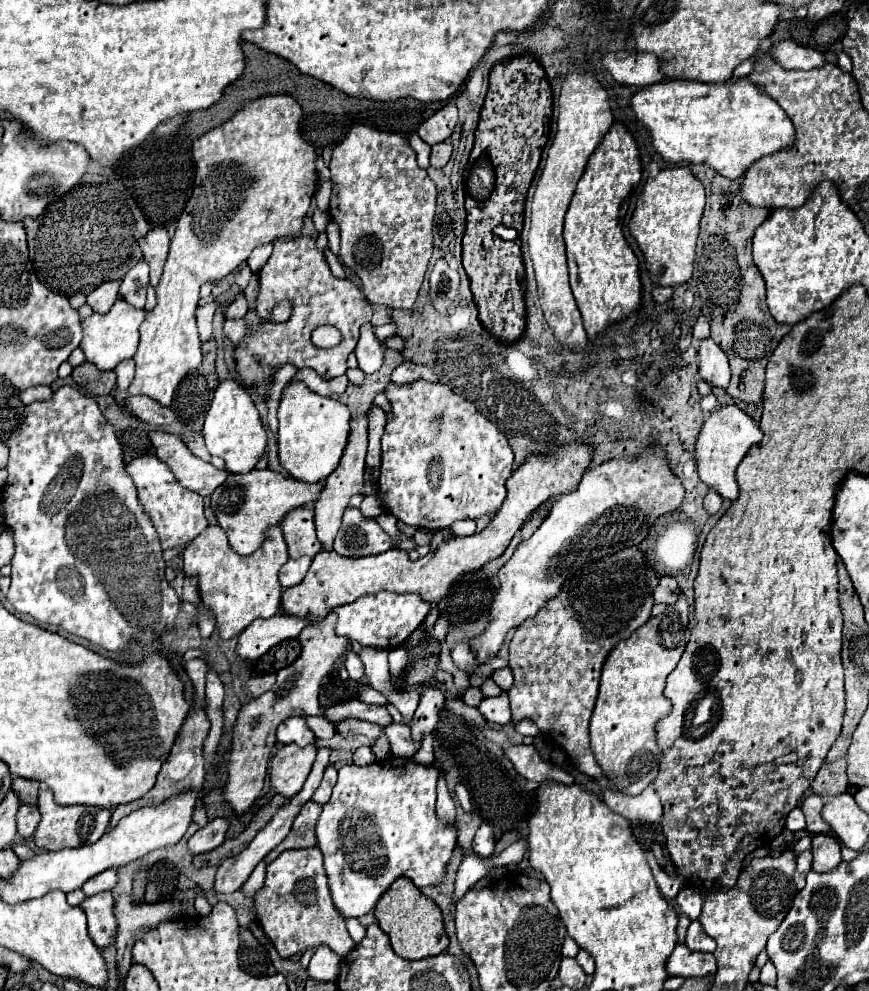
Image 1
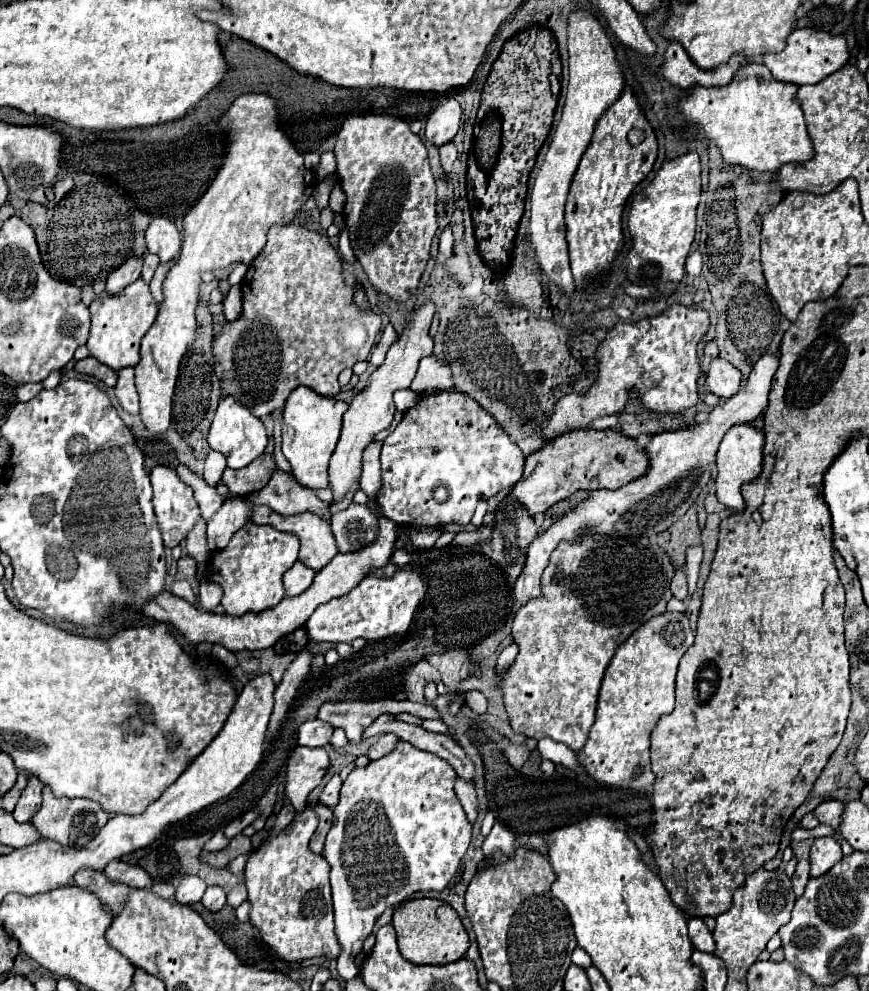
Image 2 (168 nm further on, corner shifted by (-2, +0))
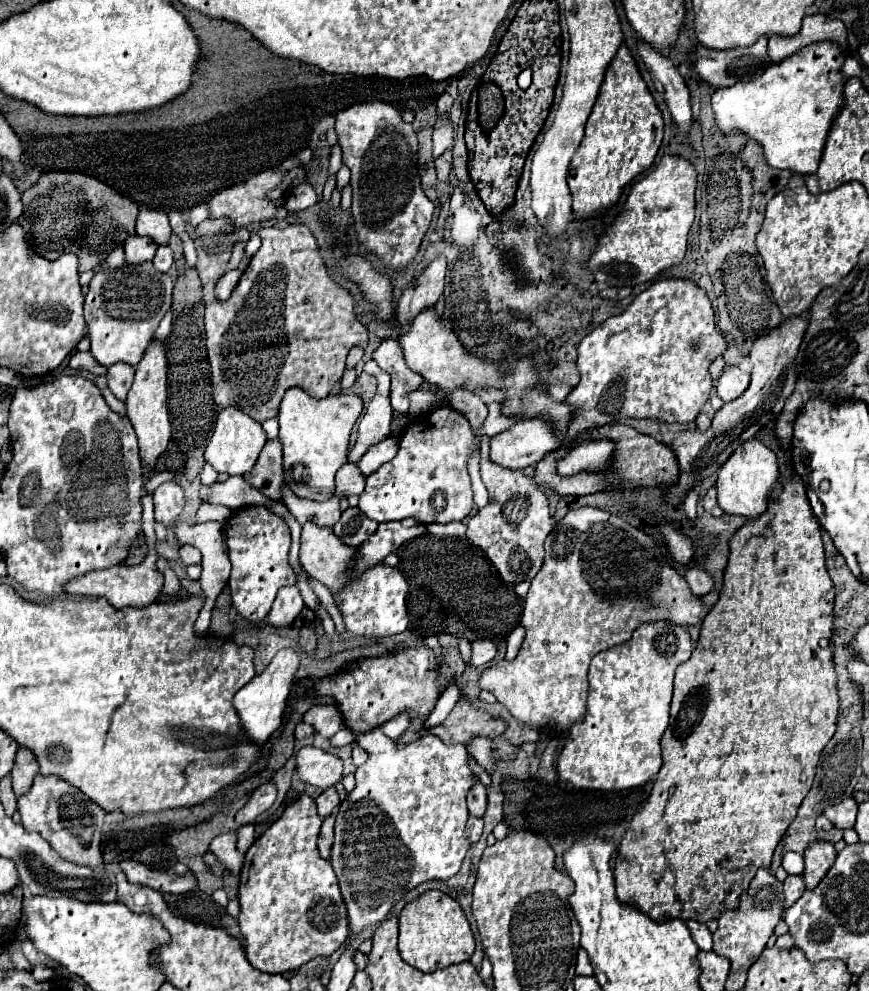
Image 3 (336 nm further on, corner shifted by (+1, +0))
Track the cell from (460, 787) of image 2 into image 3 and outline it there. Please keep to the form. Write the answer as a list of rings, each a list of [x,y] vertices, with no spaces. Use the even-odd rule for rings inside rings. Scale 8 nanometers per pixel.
[[[469,818],[467,820],[467,836],[471,842],[477,842],[483,832],[483,820],[481,818]]]

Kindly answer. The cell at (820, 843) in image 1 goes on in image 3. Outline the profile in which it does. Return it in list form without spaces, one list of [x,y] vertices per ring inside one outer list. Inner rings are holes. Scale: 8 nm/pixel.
[[[815,840],[807,846],[803,858],[805,858],[805,870],[803,870],[805,886],[815,888],[821,882],[821,878],[827,874],[827,870],[833,866],[837,852],[831,842]]]

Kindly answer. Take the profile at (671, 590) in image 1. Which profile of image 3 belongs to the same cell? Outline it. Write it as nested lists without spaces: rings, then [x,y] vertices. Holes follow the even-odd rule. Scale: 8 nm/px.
[[[695,566],[689,568],[683,578],[685,578],[685,582],[689,584],[689,588],[691,588],[691,592],[695,596],[703,596],[703,594],[707,594],[713,588],[711,576],[705,570],[701,570],[701,568],[695,568]]]

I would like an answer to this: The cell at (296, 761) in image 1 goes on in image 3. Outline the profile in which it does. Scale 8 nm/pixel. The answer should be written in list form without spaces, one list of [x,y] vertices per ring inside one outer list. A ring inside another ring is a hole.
[[[303,746],[301,750],[295,752],[295,774],[305,784],[317,788],[329,788],[341,780],[343,764],[337,756],[321,748]]]

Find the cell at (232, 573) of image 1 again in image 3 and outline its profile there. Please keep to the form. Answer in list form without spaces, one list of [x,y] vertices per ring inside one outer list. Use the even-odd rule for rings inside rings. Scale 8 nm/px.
[[[247,506],[225,522],[225,536],[231,560],[231,576],[227,584],[231,590],[233,608],[253,624],[261,622],[269,614],[277,590],[297,582],[297,576],[287,562],[291,546],[289,528],[265,506]]]

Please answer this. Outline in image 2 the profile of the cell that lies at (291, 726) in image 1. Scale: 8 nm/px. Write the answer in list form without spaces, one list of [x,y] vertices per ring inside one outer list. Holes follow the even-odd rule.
[[[308,720],[298,730],[298,744],[300,746],[310,746],[310,748],[326,746],[330,742],[332,730],[334,728],[326,722],[322,722],[322,720]]]

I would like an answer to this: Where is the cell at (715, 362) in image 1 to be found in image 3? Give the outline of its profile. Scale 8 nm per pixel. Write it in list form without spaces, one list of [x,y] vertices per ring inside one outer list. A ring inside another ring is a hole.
[[[725,366],[721,376],[715,382],[715,392],[723,402],[739,398],[749,384],[749,374],[741,372],[737,366]]]

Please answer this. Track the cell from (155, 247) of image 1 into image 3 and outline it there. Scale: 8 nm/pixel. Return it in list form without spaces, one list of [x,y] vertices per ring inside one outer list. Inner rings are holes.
[[[141,208],[139,216],[137,216],[137,234],[149,236],[151,240],[155,240],[155,244],[161,244],[161,246],[169,244],[171,226],[169,226],[167,214],[161,210]]]

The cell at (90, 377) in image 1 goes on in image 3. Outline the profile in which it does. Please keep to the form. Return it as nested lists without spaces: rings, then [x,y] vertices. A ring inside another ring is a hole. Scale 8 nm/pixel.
[[[75,352],[71,356],[69,366],[75,368],[75,370],[87,370],[87,372],[93,372],[93,374],[107,374],[107,368],[101,366],[89,352]]]

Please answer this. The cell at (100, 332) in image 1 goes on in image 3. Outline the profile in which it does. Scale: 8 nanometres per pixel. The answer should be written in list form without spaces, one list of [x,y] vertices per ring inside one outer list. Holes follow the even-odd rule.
[[[107,262],[99,266],[85,296],[85,320],[93,358],[105,368],[117,362],[137,366],[161,318],[171,306],[171,290],[171,278],[163,272],[155,272],[151,262],[137,266],[123,264],[117,270],[109,270]]]

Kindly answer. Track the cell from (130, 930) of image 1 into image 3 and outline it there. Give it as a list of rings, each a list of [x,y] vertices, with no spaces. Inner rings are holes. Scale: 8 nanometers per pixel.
[[[37,774],[31,792],[17,798],[17,810],[25,830],[41,832],[41,836],[49,840],[61,858],[89,868],[101,868],[105,864],[101,856],[101,832],[107,812],[65,780]]]

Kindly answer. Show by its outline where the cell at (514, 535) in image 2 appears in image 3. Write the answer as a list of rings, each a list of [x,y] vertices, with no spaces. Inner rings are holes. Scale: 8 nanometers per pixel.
[[[481,456],[481,478],[489,492],[489,504],[469,518],[467,538],[489,556],[505,582],[517,584],[533,580],[543,564],[545,538],[553,528],[545,492],[535,486],[523,470],[509,470],[493,464],[489,456]]]

